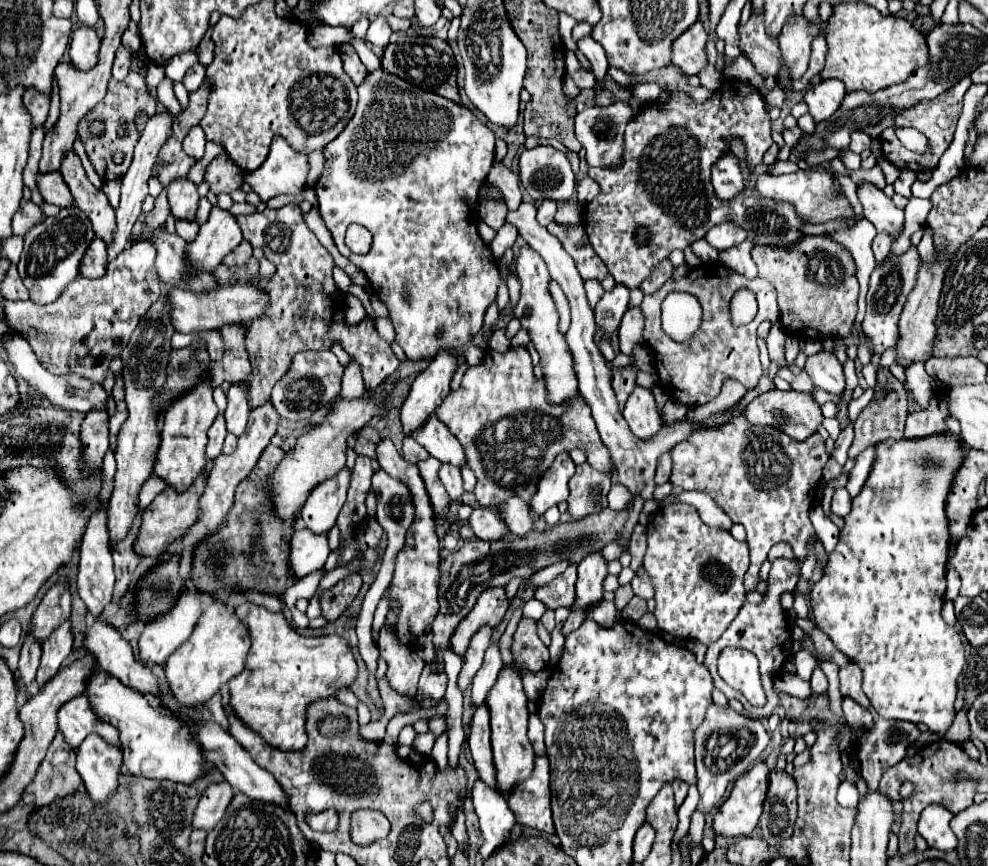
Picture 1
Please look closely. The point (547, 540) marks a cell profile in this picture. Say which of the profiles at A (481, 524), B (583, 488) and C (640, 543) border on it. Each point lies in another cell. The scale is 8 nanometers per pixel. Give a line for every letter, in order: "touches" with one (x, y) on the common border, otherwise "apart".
A: touches (490, 541)
B: touches (591, 514)
C: touches (630, 536)

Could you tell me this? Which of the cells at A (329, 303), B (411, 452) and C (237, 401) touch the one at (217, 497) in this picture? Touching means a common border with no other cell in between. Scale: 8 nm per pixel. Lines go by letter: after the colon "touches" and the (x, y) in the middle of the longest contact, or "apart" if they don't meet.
A: touches (260, 405)
B: apart
C: touches (246, 423)

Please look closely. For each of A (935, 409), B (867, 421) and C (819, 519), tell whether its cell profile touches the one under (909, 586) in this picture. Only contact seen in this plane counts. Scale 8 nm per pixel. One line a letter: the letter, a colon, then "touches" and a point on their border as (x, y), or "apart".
A: touches (918, 439)
B: touches (888, 440)
C: touches (836, 543)

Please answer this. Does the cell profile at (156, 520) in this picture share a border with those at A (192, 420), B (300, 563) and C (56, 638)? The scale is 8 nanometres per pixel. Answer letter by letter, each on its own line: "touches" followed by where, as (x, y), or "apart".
A: touches (187, 488)
B: apart
C: apart

